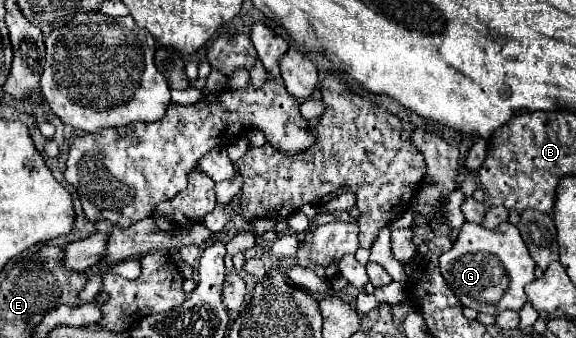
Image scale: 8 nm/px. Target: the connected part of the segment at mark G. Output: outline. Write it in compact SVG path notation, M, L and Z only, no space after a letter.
M463 223L453 249L441 255L439 263L441 275L445 277L449 289L465 307L471 307L479 313L495 315L507 309L519 311L527 303L523 287L535 279L535 265L525 249L519 229L511 223L491 231L477 223Z

